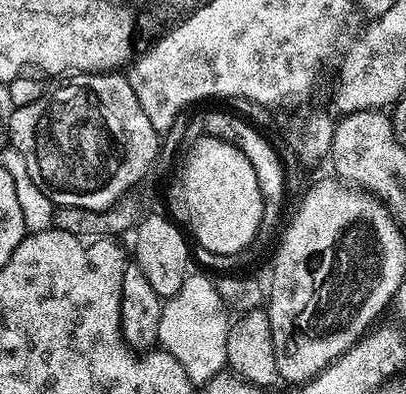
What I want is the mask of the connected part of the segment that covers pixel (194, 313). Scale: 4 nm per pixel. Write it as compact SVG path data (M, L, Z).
M190 274L179 291L164 301L157 335L160 347L165 347L178 360L180 371L197 378L200 372L216 374L227 364L227 334L231 327L230 309L216 292L212 279Z

